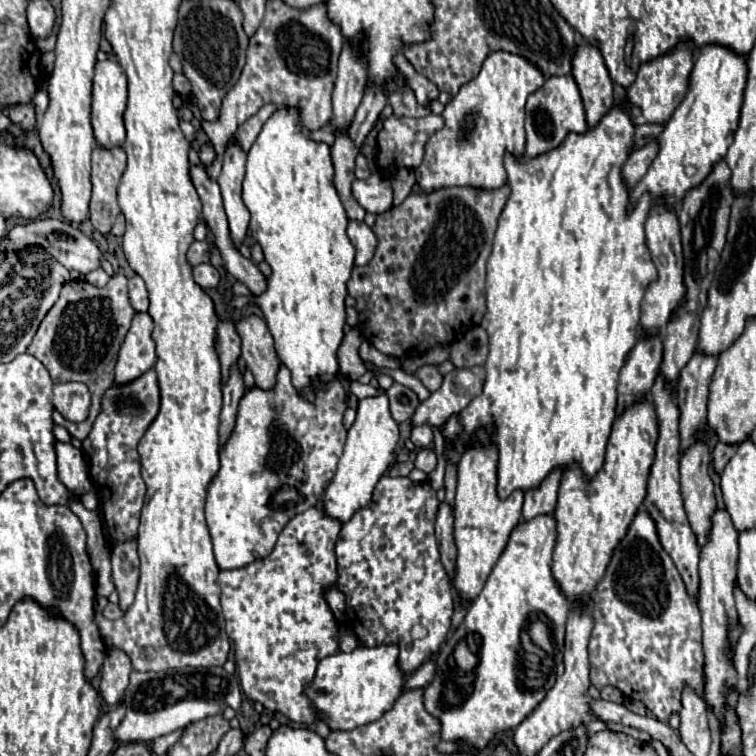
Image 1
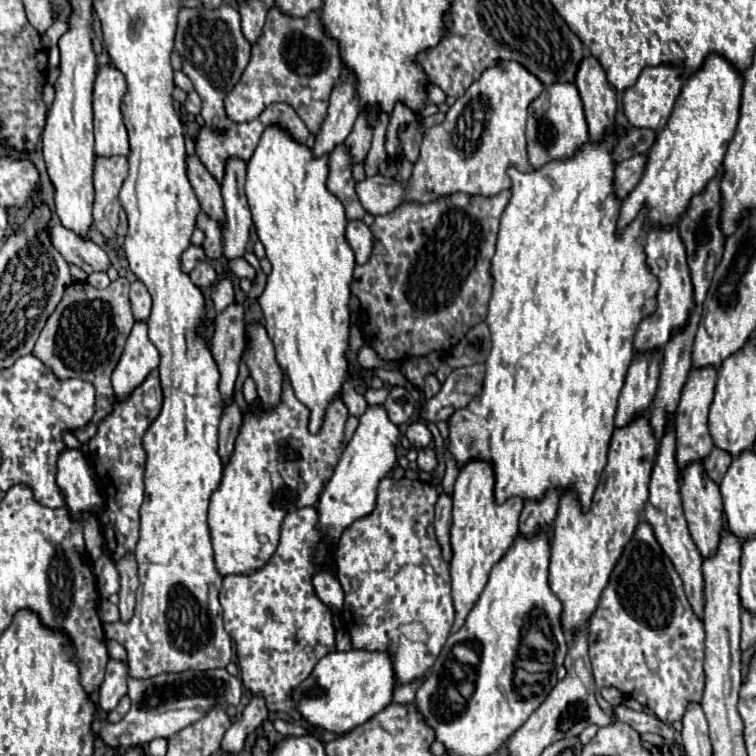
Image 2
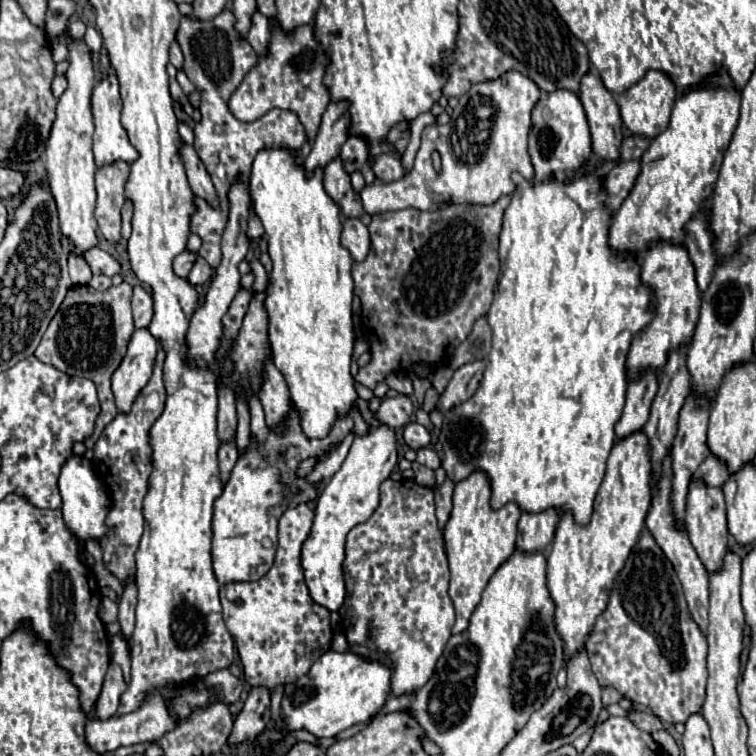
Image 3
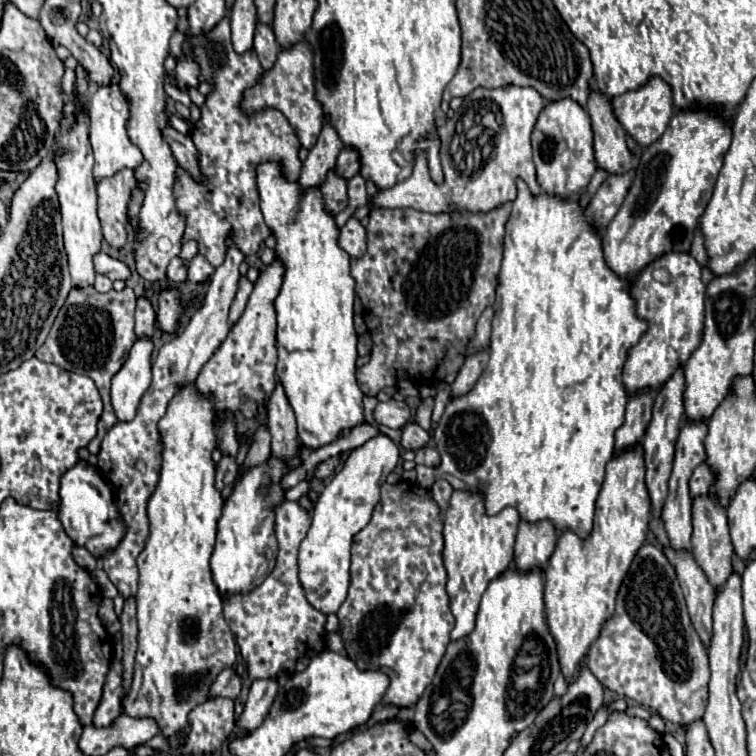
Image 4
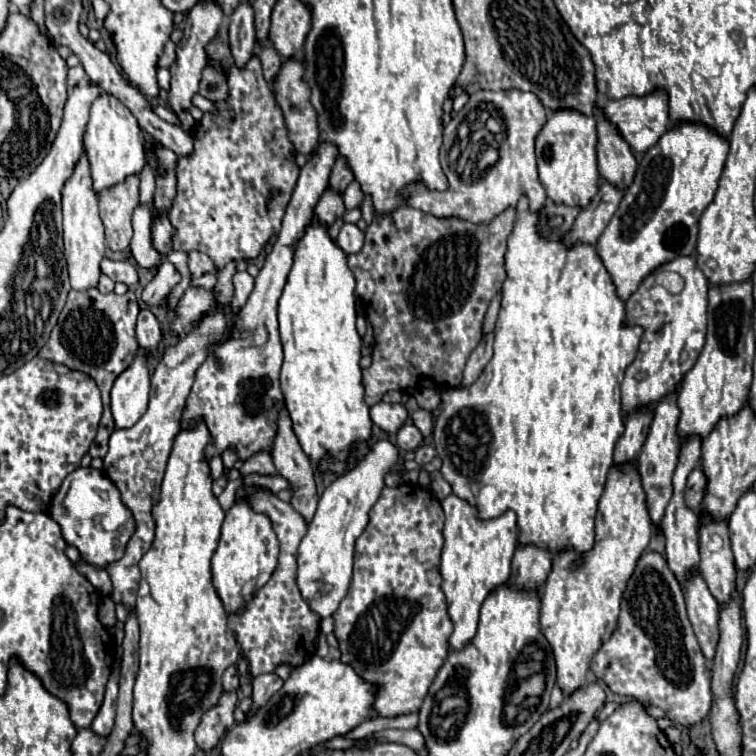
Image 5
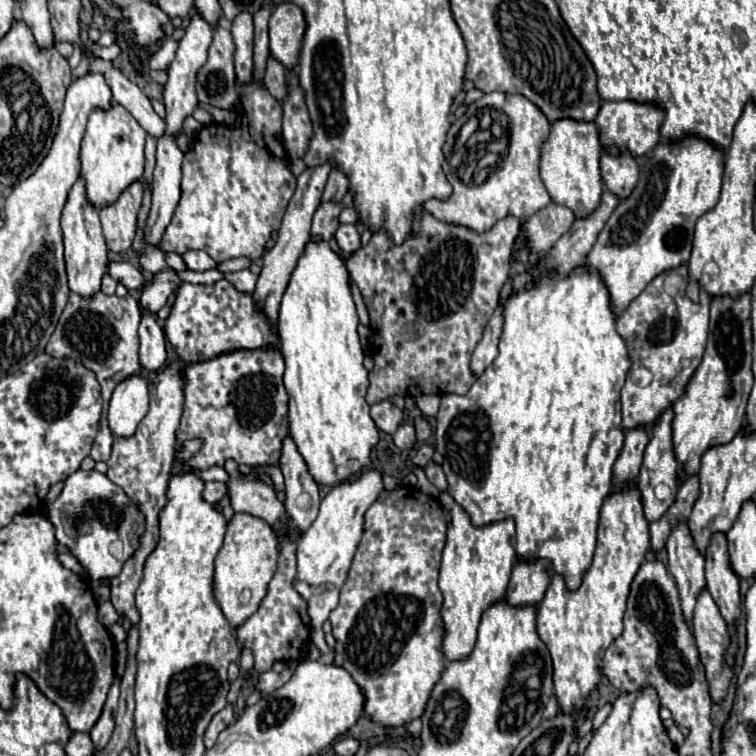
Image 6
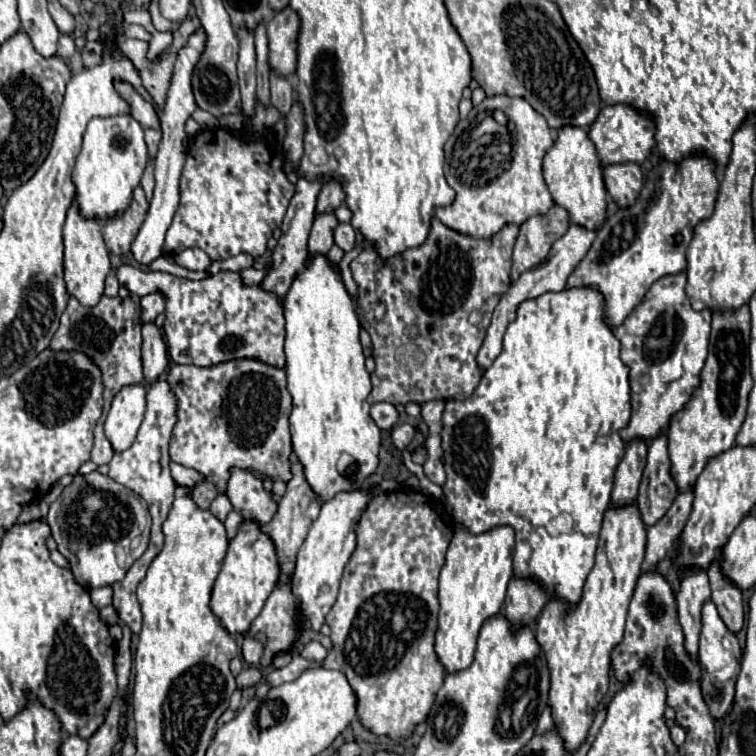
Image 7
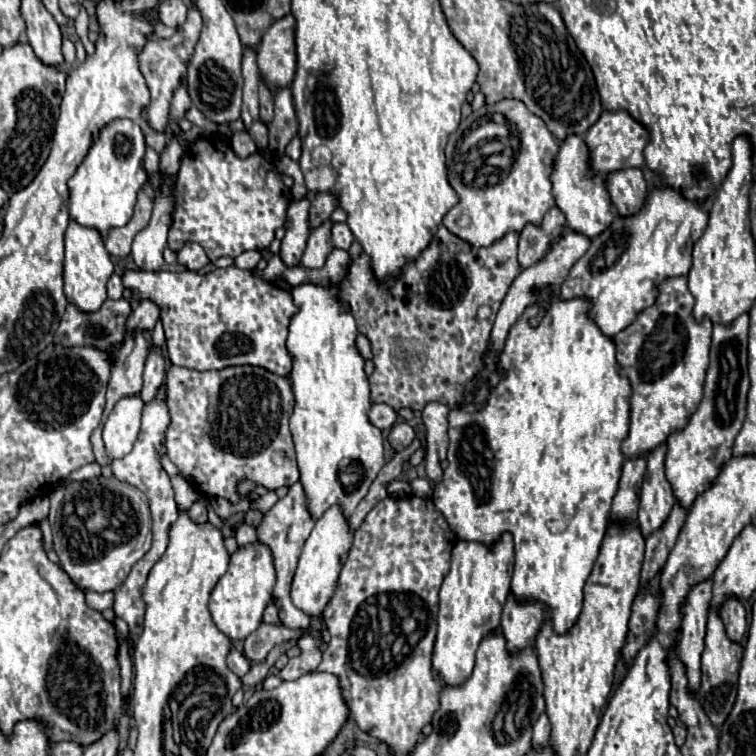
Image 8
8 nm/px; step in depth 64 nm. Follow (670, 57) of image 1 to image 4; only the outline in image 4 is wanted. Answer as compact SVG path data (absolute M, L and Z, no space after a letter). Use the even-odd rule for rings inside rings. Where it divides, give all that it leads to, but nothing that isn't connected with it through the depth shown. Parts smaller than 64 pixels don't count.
M652 78L646 86L642 86L640 90L632 90L626 92L622 96L616 96L610 100L612 102L612 110L616 120L624 126L626 134L636 142L636 146L646 148L650 144L654 144L664 130L670 124L670 118L674 116L674 108L672 108L672 90L670 86L660 80L660 78Z

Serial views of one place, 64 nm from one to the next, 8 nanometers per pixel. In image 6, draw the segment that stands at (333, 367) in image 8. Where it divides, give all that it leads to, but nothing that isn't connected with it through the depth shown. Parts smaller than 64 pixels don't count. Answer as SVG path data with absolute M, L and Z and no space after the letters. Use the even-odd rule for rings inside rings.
M308 242L306 244L306 250L302 254L302 258L298 260L298 266L296 270L292 272L292 278L290 278L290 284L284 292L284 298L282 298L282 304L280 304L280 316L278 316L278 330L280 330L280 340L282 340L282 356L284 356L284 362L286 362L286 372L284 372L284 386L286 386L286 392L290 396L290 436L292 440L296 440L296 446L298 446L298 452L304 456L306 464L308 464L308 470L312 472L312 478L316 480L316 484L322 484L322 486L336 486L336 484L342 484L342 482L352 482L354 478L358 478L364 470L368 470L372 466L372 448L378 444L378 428L370 416L370 406L366 404L364 396L366 396L366 390L368 390L368 370L364 368L364 354L362 354L362 346L360 346L360 340L358 340L358 314L356 314L356 306L354 306L354 300L352 300L352 294L350 294L350 286L348 286L348 270L342 262L342 258L338 254L334 254L328 246L328 242Z

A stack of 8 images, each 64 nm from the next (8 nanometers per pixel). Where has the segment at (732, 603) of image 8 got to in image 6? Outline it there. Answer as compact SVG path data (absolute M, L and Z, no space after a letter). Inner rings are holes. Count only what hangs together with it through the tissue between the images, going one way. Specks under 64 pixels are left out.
M714 534L706 552L706 588L720 608L728 624L738 624L740 618L740 586L738 576L730 568L728 546L724 534Z

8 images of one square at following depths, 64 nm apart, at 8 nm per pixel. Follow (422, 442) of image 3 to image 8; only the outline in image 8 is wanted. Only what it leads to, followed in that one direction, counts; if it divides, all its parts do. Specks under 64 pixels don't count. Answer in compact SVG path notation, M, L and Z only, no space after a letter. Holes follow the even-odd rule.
M406 422L394 424L392 430L390 430L390 434L388 434L388 442L390 442L390 446L392 446L396 452L408 448L408 446L412 444L412 440L414 440L414 430L412 430L412 426L406 424Z

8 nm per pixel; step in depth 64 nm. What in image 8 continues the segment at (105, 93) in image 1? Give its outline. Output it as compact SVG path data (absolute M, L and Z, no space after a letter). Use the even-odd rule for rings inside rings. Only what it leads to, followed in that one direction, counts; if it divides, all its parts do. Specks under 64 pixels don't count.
M114 120L108 124L92 144L78 172L68 180L70 220L78 222L80 226L90 226L100 234L128 224L136 206L138 190L148 178L144 168L144 150L144 134L136 122Z

